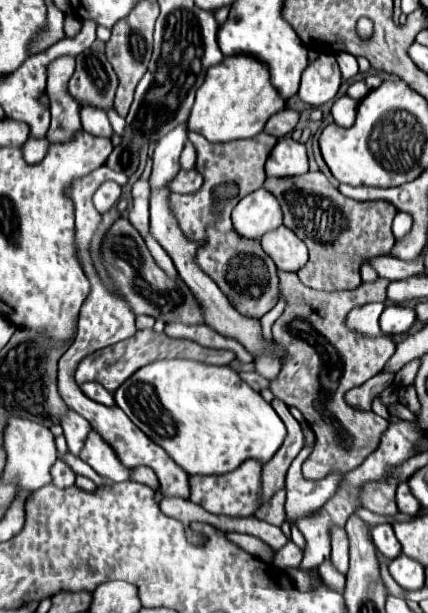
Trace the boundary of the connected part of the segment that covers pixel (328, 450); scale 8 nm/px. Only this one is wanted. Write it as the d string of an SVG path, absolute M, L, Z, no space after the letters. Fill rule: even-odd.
M279 272L279 276L279 288L287 300L287 308L273 324L273 338L285 348L285 356L277 378L269 384L269 390L287 406L299 408L315 432L317 444L303 462L303 478L321 480L331 470L349 472L361 466L363 460L377 450L381 436L389 426L389 422L375 412L349 406L345 394L347 390L361 386L365 380L379 374L395 354L395 342L389 340L389 336L369 338L349 330L347 326L347 314L355 306L385 302L390 281L377 278L375 284L363 282L353 290L319 292L301 284L293 272Z

